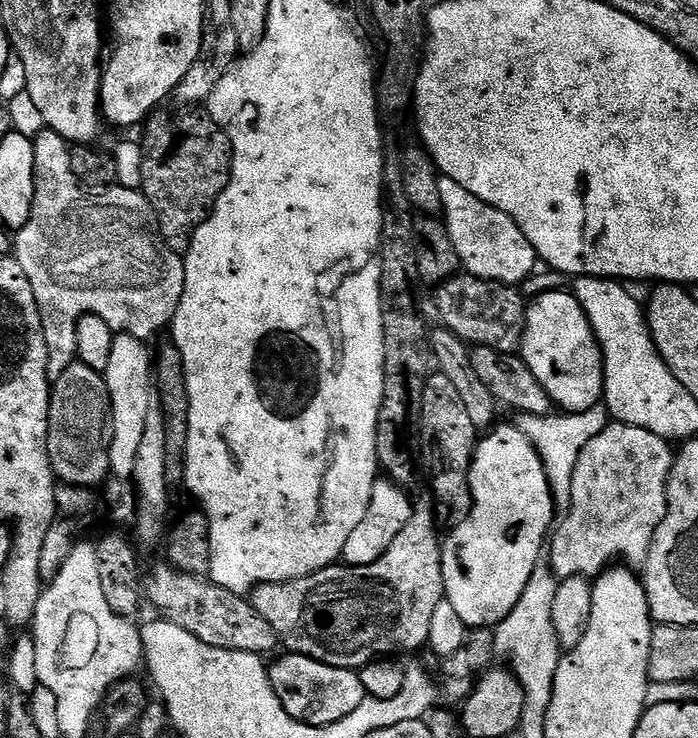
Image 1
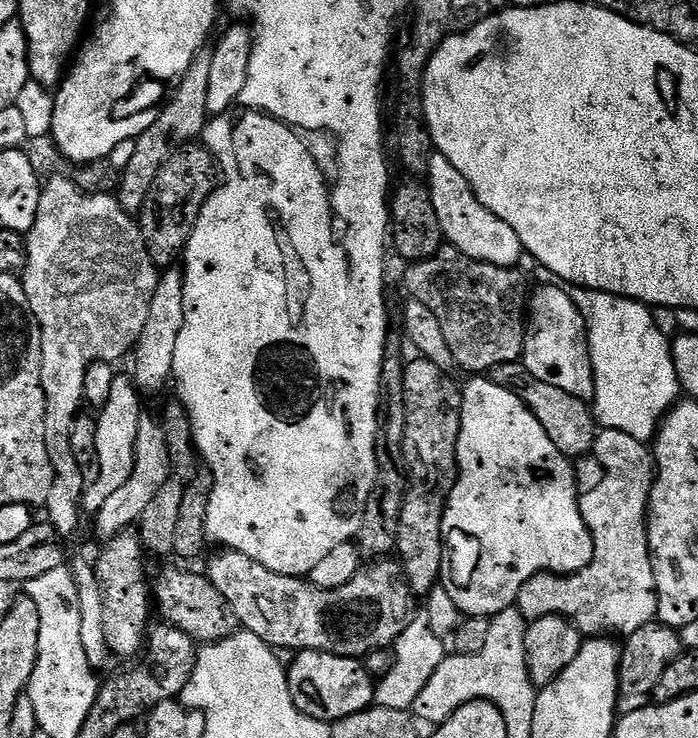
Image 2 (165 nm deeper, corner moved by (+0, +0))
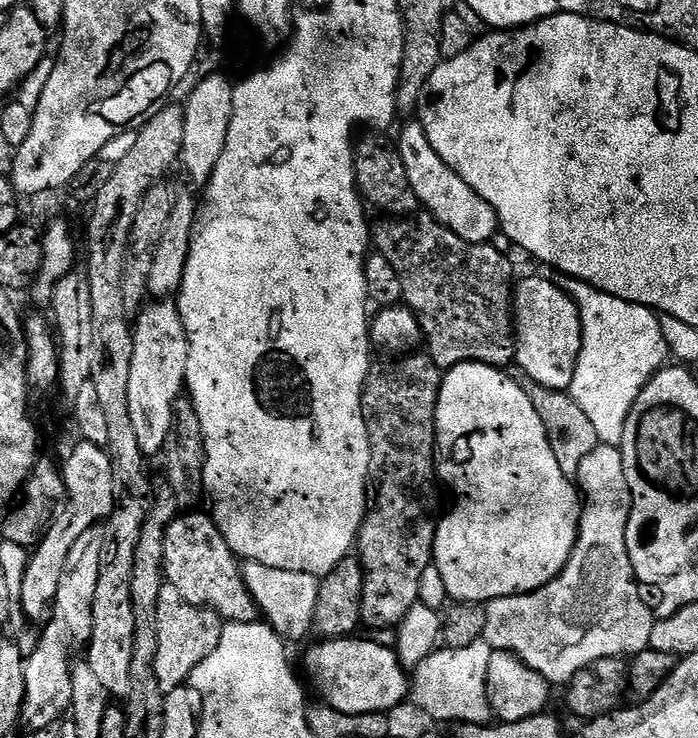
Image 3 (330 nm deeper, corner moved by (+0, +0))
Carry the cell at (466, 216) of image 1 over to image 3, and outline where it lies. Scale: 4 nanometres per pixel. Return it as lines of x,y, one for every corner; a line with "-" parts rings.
408,122
400,132
398,147
402,166
406,166
406,174
410,178
410,186
414,186
414,194
419,198
421,205
436,220
445,224
458,238
462,238
471,244
487,244
495,241
501,231
500,219
496,216
496,211
476,193
458,173
430,146
430,138
426,134
423,123

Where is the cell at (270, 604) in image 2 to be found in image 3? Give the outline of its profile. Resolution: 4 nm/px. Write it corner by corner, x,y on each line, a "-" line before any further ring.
200,510
177,515
164,530
164,579
182,593
186,602
214,610
225,622
257,623
258,607
244,581
241,561
228,545
221,525
216,524

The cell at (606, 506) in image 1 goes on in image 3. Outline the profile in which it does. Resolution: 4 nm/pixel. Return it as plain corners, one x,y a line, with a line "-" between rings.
601,444
597,446
590,454
586,454
586,458
582,461
580,467
580,475
578,477
578,488
582,493
582,511
580,513
580,536
576,539
574,550
570,554
570,558
566,562
566,566
560,573
551,580
546,586
542,586
533,592
521,592
519,596
503,596
497,600
487,601
486,604
486,630
484,631
484,639
493,650
498,652
512,652
526,666
530,666
538,674
542,674
542,678
547,680
549,685
560,686
567,685
569,680
574,678
574,674
578,674
582,670
586,670
594,662
598,662
602,658
614,658
615,656
631,658
644,652
650,642
650,634
654,623
654,612
644,601
645,593
642,591
642,585
634,574
634,566
630,562
630,550
627,549
627,530
628,530
628,510
630,507
628,496
628,483
626,482
626,470
622,466
622,454
619,447
615,444

